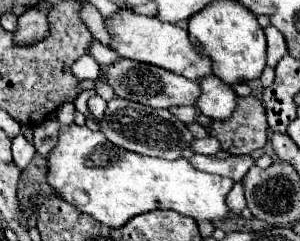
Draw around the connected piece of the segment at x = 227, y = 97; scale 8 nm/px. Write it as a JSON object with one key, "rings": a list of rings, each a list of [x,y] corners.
{"rings":[[[210,74],[202,78],[200,82],[200,98],[196,102],[196,108],[214,120],[226,120],[236,108],[236,94],[232,86],[224,84],[218,76]]]}

